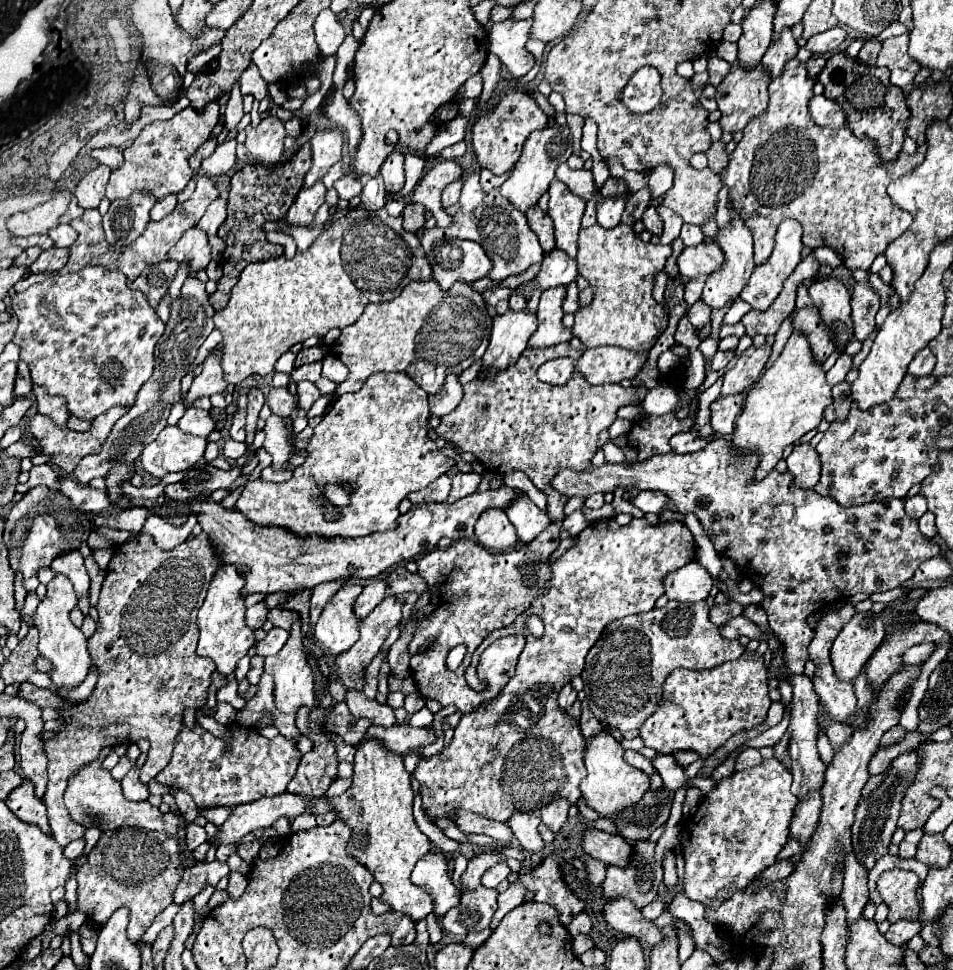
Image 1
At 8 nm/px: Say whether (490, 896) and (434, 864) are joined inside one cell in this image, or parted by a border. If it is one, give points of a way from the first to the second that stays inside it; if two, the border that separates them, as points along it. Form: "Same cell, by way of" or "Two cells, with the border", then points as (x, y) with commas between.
Two cells, with the border (440, 919), (451, 908), (458, 906), (458, 901), (460, 900), (460, 892), (457, 886), (453, 884), (451, 873)

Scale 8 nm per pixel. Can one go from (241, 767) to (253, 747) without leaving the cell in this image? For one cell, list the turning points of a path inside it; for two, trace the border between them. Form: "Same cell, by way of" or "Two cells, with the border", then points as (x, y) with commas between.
Same cell, by way of (246, 759)

